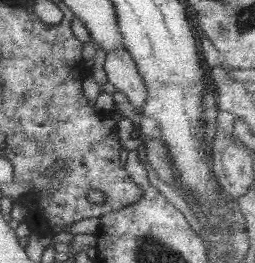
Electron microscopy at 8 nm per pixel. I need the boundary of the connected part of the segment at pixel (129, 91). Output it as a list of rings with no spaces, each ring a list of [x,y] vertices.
[[[127,49],[115,50],[113,54],[106,55],[104,69],[107,81],[123,93],[135,109],[144,107],[148,100],[149,88]]]

